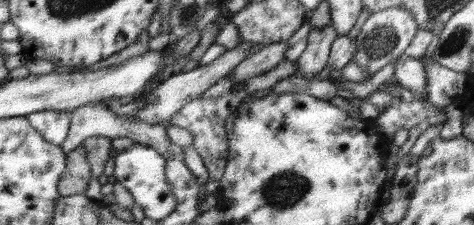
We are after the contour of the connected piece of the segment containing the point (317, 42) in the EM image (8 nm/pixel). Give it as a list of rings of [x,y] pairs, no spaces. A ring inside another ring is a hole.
[[[332,24],[323,28],[313,28],[308,39],[308,46],[295,62],[298,74],[303,78],[313,78],[323,71],[329,59],[329,50],[337,38]]]

